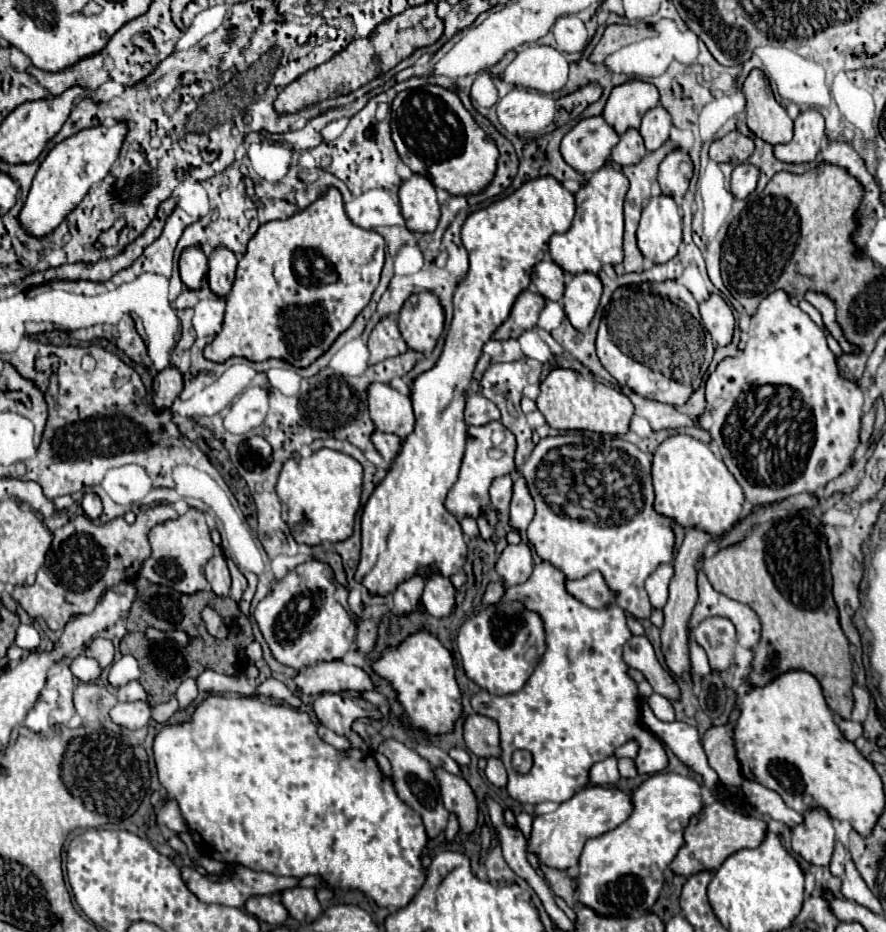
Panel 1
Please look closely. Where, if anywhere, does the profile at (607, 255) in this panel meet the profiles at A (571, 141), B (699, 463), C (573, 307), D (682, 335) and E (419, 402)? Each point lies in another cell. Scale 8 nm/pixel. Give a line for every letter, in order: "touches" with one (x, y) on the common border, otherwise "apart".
A: touches (599, 168)
B: apart
C: touches (584, 271)
D: apart
E: touches (563, 231)

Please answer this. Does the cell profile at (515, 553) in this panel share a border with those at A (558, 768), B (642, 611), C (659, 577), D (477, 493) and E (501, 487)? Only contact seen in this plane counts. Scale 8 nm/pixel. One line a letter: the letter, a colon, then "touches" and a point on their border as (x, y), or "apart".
A: touches (526, 579)
B: touches (531, 548)
C: apart
D: apart
E: apart

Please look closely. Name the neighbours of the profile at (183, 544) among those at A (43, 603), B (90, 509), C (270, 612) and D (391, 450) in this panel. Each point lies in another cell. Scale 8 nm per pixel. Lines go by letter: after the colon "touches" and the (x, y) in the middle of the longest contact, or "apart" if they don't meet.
A: touches (149, 540)
B: apart
C: apart
D: apart

